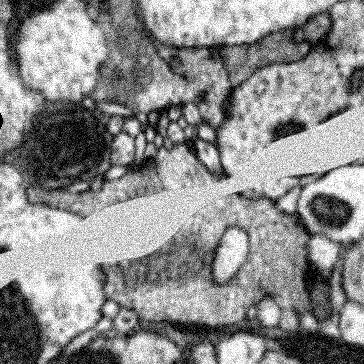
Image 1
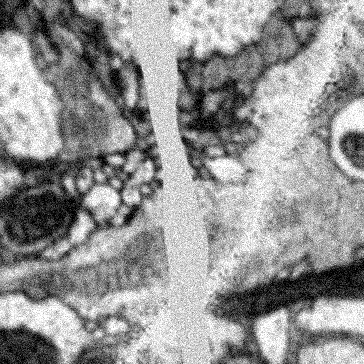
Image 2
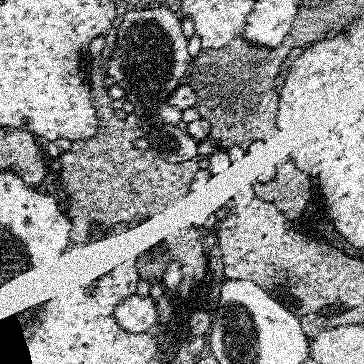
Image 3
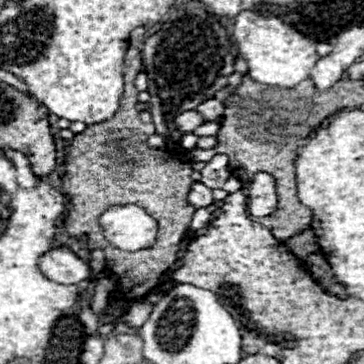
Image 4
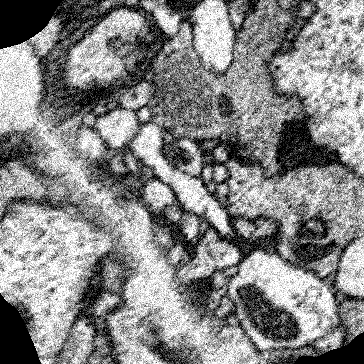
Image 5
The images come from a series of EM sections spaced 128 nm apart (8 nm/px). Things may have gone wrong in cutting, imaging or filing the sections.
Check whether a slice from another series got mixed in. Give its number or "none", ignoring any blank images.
none

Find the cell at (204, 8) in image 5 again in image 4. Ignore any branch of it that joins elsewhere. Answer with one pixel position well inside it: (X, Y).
(348, 46)

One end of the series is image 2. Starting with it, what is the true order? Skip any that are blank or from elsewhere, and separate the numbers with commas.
2, 1, 4, 3, 5

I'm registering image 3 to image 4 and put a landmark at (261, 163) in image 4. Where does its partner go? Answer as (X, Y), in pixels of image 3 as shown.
(250, 132)

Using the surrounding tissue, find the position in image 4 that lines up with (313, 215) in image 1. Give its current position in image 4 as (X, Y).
(168, 309)

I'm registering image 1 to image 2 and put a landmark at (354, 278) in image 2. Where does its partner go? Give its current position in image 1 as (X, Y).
(323, 359)

